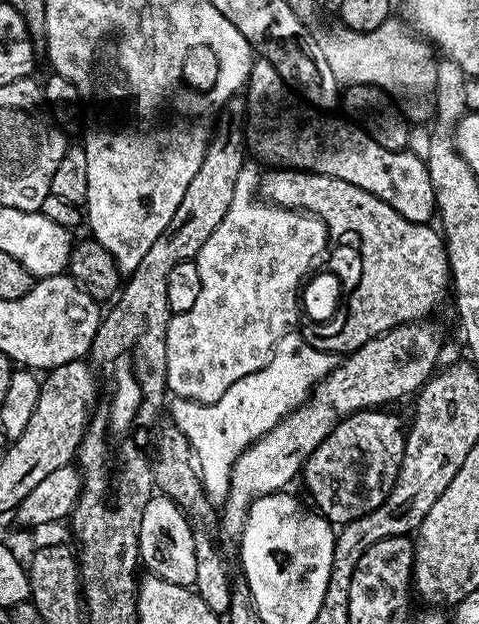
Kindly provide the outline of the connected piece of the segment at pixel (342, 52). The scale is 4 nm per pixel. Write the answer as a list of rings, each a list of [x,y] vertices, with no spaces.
[[[386,19],[380,29],[368,33],[338,29],[335,35],[319,34],[318,44],[339,84],[369,83],[379,87],[398,102],[407,122],[426,123],[434,113],[438,57],[429,42],[414,34],[405,20],[398,19]]]

